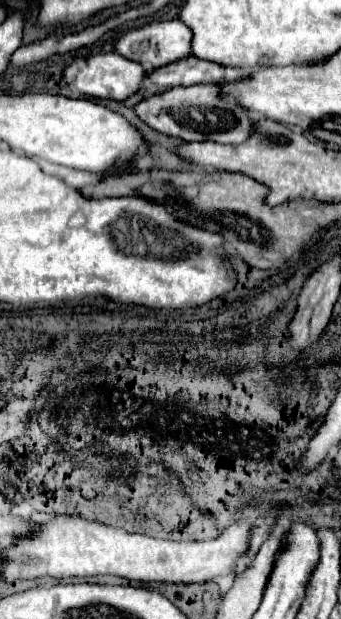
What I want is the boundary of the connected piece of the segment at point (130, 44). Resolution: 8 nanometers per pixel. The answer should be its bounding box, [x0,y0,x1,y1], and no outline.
[116,19,192,67]

